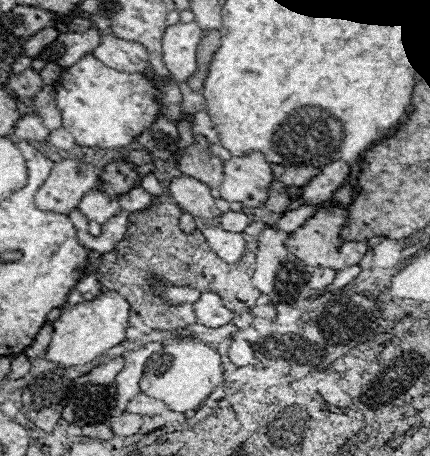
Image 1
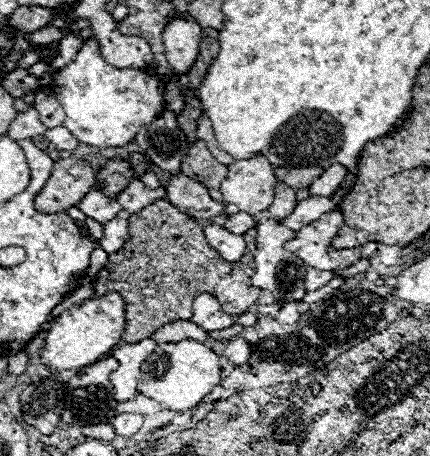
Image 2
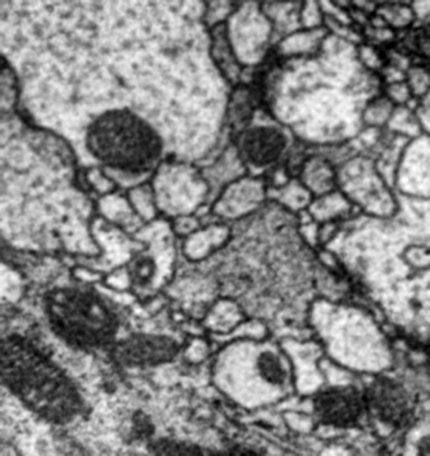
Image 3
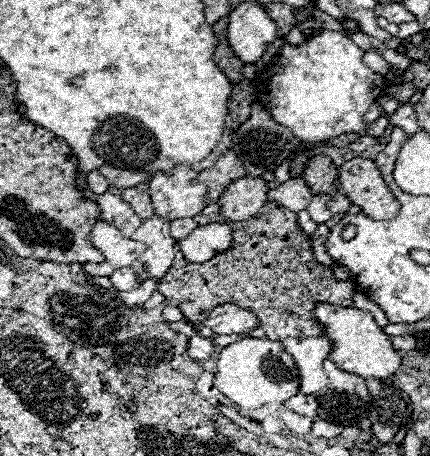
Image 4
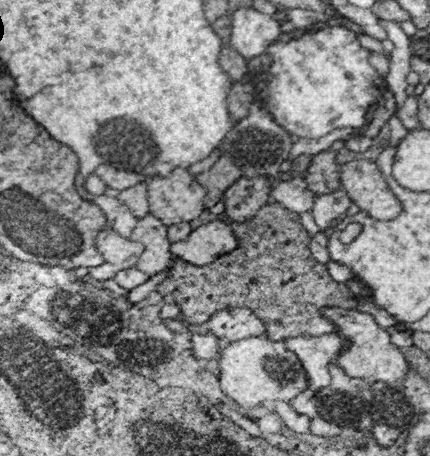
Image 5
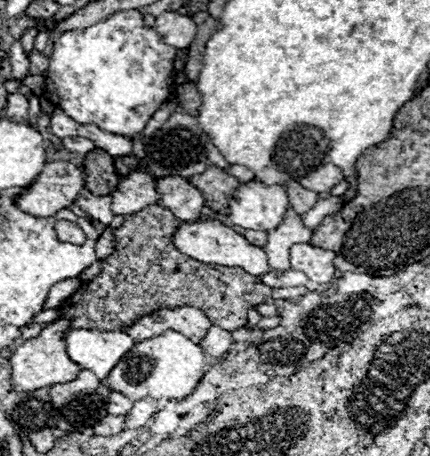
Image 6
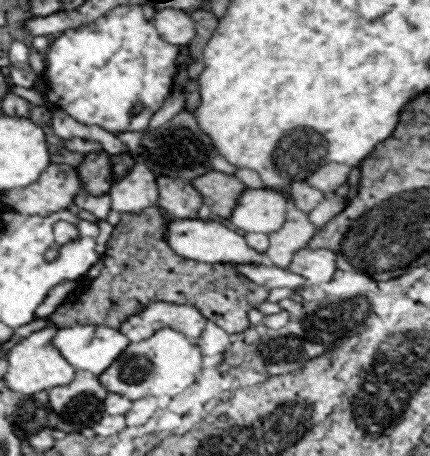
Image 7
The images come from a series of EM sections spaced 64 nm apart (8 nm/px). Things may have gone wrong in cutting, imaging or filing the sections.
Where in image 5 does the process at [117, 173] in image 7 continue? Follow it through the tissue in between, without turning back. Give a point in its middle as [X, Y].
[299, 165]

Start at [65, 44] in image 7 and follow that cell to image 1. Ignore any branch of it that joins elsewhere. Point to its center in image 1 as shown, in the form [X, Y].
[104, 109]

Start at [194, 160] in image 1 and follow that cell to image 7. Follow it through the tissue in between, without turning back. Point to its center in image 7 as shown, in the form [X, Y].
[220, 191]

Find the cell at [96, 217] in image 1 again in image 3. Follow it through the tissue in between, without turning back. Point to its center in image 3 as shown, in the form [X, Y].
[323, 209]

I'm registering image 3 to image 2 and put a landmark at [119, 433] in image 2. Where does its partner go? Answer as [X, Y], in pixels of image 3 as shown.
[310, 433]

